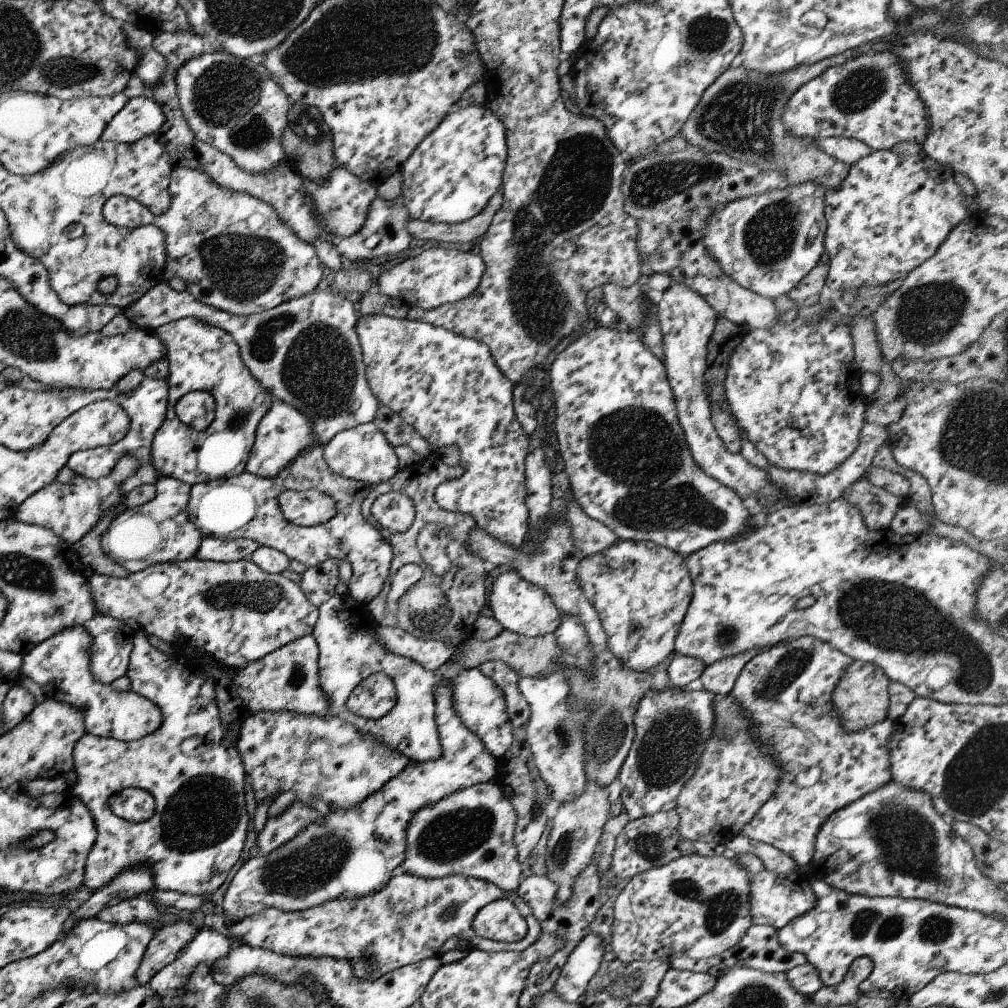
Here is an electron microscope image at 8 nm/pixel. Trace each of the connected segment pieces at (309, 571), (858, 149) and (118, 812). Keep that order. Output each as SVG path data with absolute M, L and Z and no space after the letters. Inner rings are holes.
M328 558L312 567L306 567L301 573L298 587L303 596L313 605L318 607L323 604L333 592L333 587L337 584L338 568L336 559Z
M827 137L816 139L815 142L820 148L820 152L848 165L856 163L860 158L867 156L872 151L860 140L850 138Z
M127 787L113 791L107 806L115 816L138 823L153 814L154 798L146 790Z

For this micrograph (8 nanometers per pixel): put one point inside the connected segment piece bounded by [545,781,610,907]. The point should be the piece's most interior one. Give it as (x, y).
(576, 827)

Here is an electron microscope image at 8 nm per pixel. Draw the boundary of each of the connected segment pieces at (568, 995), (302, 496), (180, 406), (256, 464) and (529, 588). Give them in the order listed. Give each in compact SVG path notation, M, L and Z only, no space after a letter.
M587 933L575 945L562 966L552 988L556 995L565 1002L580 1004L589 979L599 968L603 953L600 936Z
M314 488L283 490L277 500L284 520L300 527L320 525L336 514L333 498Z
M191 391L179 397L174 406L175 416L191 430L201 432L214 417L214 400L205 391Z
M273 399L267 412L256 426L254 443L249 451L248 459L241 467L253 476L263 478L274 477L286 464L290 463L301 451L312 447L315 442L310 424L303 413L285 404L279 399Z
M515 572L500 574L491 586L489 606L495 619L503 629L515 634L536 637L553 633L560 623L560 612L542 588L527 582Z

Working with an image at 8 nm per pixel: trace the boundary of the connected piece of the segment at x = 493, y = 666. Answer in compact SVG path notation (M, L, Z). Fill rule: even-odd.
M485 661L477 667L487 678L490 678L501 690L506 702L506 713L513 730L513 740L509 748L497 760L497 785L503 796L511 803L516 814L516 823L512 836L519 859L525 859L537 840L541 838L545 830L545 804L550 799L550 794L541 780L534 765L534 760L526 741L527 719L530 717L527 701L518 691L517 681L519 677L504 662Z

